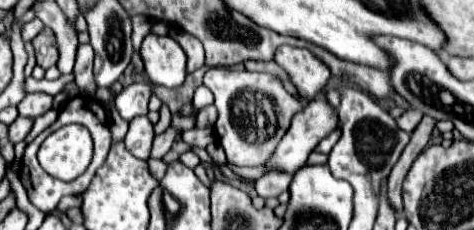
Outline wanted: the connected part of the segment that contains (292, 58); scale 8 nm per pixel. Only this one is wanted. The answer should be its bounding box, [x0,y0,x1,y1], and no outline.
[274,46,330,102]

